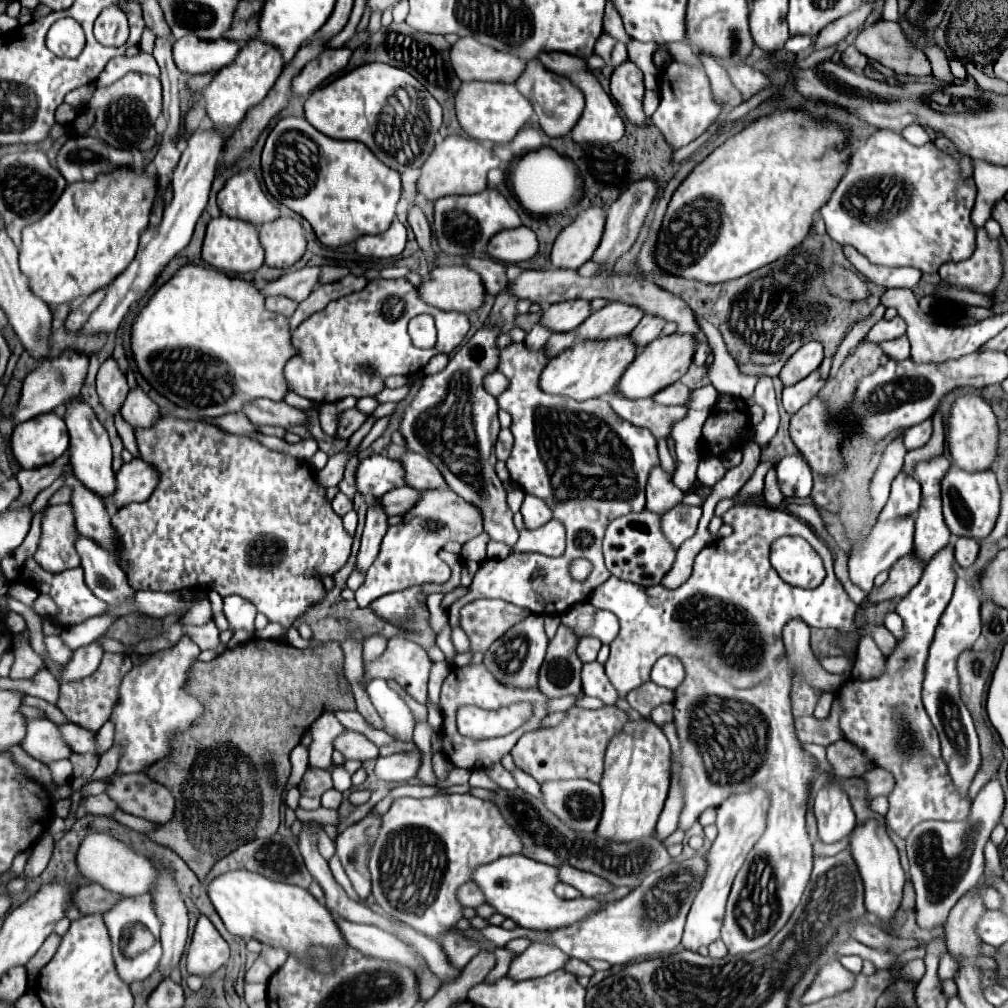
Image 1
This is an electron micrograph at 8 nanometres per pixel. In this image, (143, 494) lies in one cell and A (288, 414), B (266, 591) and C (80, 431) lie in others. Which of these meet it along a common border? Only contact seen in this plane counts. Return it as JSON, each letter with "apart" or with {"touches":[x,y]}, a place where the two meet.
{"A":"apart","B":{"touches":[154,489]},"C":{"touches":[115,487]}}

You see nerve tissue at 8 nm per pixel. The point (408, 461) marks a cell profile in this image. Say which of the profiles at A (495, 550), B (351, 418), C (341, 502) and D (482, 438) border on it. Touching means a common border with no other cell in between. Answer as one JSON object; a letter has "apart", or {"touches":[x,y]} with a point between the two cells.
{"A":"apart","B":"apart","C":"apart","D":{"touches":[433,463]}}

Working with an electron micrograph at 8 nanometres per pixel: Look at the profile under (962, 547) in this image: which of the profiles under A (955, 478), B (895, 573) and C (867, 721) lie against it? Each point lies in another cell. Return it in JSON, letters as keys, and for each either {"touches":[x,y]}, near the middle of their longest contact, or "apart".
{"A":{"touches":[967,536]},"B":"apart","C":{"touches":[953,552]}}

